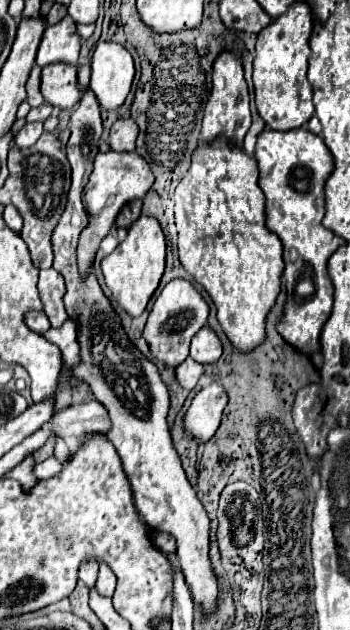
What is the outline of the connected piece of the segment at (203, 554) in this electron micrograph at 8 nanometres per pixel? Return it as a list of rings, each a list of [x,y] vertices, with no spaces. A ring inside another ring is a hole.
[[[86,89],[82,93],[80,105],[78,109],[72,113],[70,117],[70,141],[66,145],[66,153],[68,153],[68,161],[72,165],[72,187],[68,193],[68,203],[66,209],[62,213],[60,223],[56,225],[56,231],[52,235],[52,247],[54,247],[54,269],[60,271],[66,279],[66,295],[64,295],[64,305],[70,317],[78,319],[78,327],[80,327],[80,345],[82,345],[82,363],[74,369],[76,375],[80,379],[84,379],[90,387],[94,397],[104,403],[104,407],[110,413],[110,421],[112,421],[112,429],[106,433],[106,437],[112,441],[112,445],[116,447],[120,459],[122,459],[122,467],[124,473],[132,485],[132,495],[134,495],[134,505],[136,511],[140,513],[140,517],[154,529],[154,531],[166,531],[172,533],[172,537],[178,543],[176,555],[180,559],[180,567],[182,573],[186,577],[188,587],[192,589],[192,597],[194,603],[202,607],[204,613],[210,613],[216,609],[216,577],[212,573],[210,567],[210,559],[208,559],[208,531],[210,531],[210,519],[202,507],[202,503],[196,497],[196,491],[192,489],[192,485],[186,479],[186,473],[182,469],[180,457],[172,445],[172,437],[166,425],[166,413],[168,413],[168,389],[164,387],[164,383],[160,381],[158,369],[152,361],[148,361],[146,357],[142,357],[142,353],[128,341],[122,323],[118,319],[118,315],[112,311],[110,301],[106,299],[106,295],[102,293],[94,271],[86,277],[78,275],[78,265],[76,265],[76,243],[78,243],[78,235],[84,229],[84,223],[88,221],[88,217],[84,215],[84,205],[82,205],[82,189],[88,181],[88,175],[92,171],[92,163],[94,157],[98,153],[98,139],[102,135],[102,121],[100,121],[100,107],[96,103],[96,97],[90,89]]]

